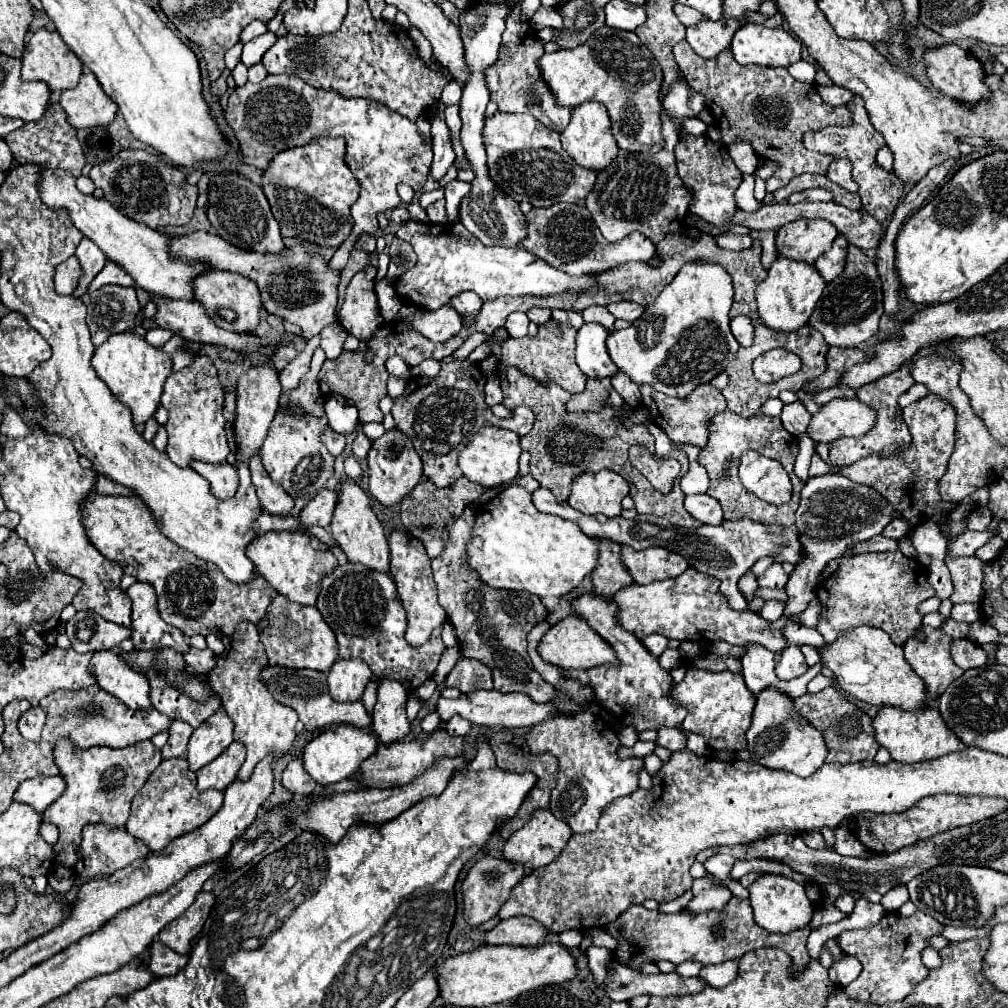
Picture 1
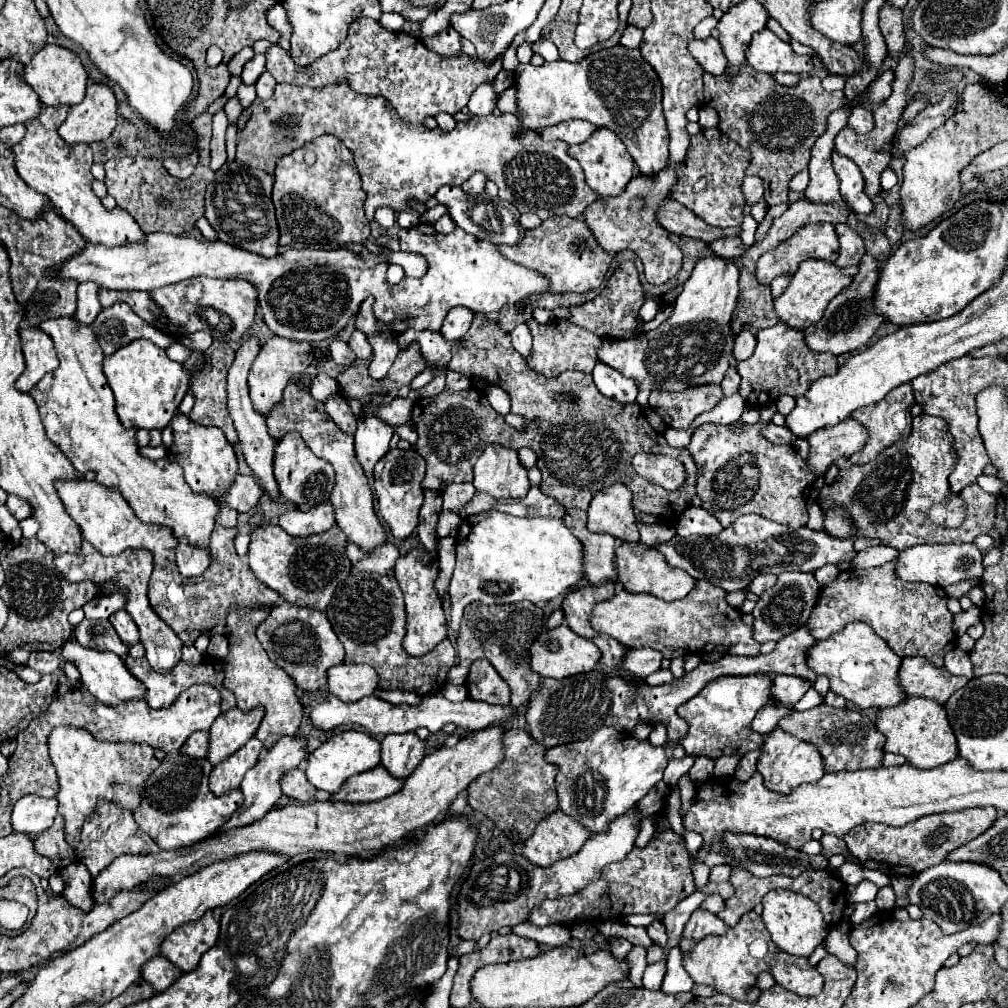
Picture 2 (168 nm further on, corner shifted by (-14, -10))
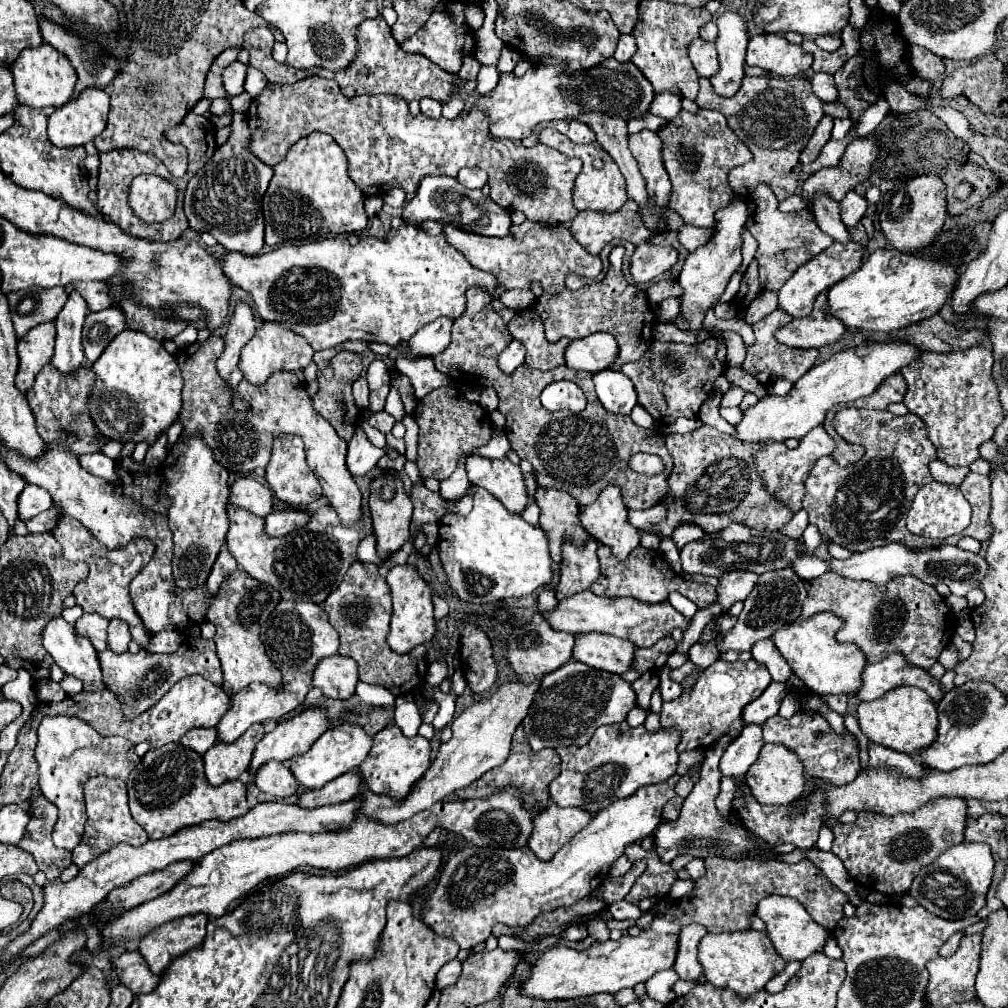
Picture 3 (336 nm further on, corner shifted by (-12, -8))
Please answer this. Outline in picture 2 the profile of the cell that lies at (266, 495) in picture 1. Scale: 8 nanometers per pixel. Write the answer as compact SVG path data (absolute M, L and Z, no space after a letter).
M247 338L243 342L243 346L239 348L233 366L229 368L229 376L227 376L227 392L229 392L229 414L235 422L235 430L237 430L237 438L239 438L239 446L241 452L249 464L249 468L253 470L255 478L259 480L259 484L263 486L263 490L273 498L273 500L281 500L281 492L277 486L277 480L273 476L273 450L275 450L275 440L271 440L269 432L267 432L267 424L265 418L259 416L259 412L253 410L251 398L249 398L249 388L247 388L247 376L251 370L251 364L255 360L255 356L259 354L259 340L257 338Z

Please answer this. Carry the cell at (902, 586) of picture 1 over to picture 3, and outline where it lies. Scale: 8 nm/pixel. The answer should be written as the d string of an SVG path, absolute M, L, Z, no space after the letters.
M823 574L821 578L807 582L805 588L807 598L801 606L801 618L811 618L815 612L839 616L843 626L837 632L837 640L855 644L865 654L867 664L881 662L897 652L903 654L911 666L929 670L937 662L941 650L951 642L957 626L957 618L947 608L945 598L915 576L891 578L885 592L869 580L849 582L837 574Z

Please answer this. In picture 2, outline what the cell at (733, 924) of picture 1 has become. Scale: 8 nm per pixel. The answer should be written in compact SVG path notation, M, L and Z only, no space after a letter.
M753 910L747 912L737 926L733 926L725 936L705 936L699 940L691 952L683 954L683 968L697 984L715 986L721 994L727 994L735 1000L755 1002L759 996L759 988L755 986L757 974L769 970L775 976L775 982L783 988L799 994L799 996L817 996L823 990L823 976L819 976L817 968L809 964L807 956L793 956L783 952L777 944L773 944L763 918Z

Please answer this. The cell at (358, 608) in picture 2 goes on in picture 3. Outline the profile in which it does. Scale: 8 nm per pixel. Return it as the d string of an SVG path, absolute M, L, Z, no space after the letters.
M355 560L353 566L347 570L343 582L325 598L323 608L329 614L329 622L341 636L339 654L349 656L357 662L361 682L385 686L393 696L409 694L425 682L427 648L421 646L407 654L397 654L385 642L393 604L389 598L389 586L379 574L377 564L365 564Z

